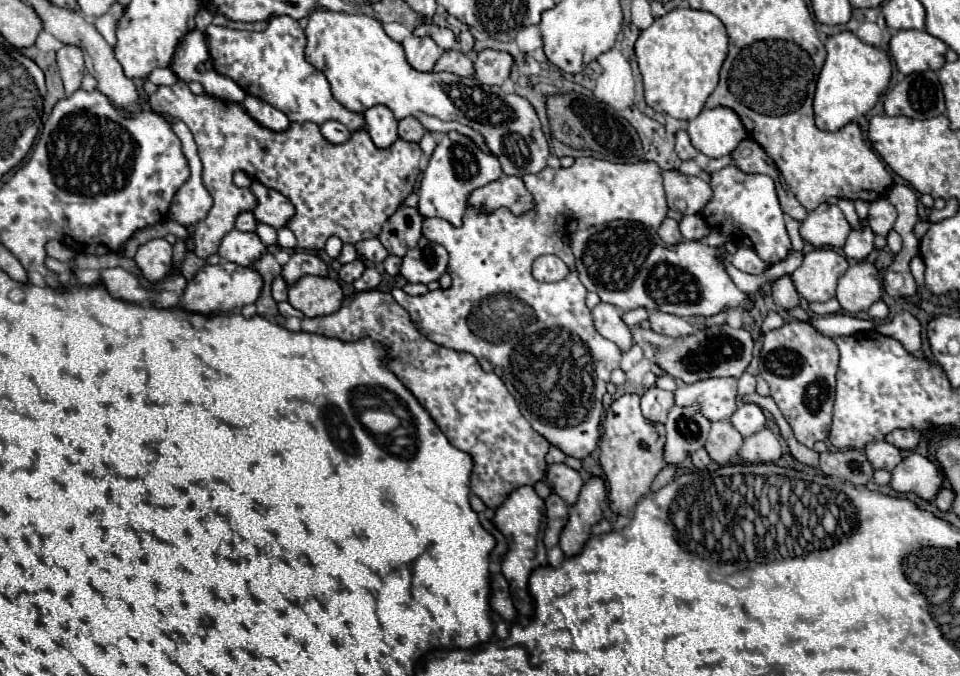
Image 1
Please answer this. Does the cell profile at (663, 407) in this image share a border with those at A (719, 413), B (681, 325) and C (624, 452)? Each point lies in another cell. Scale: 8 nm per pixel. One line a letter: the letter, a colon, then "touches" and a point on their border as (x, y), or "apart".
A: touches (674, 397)
B: apart
C: touches (643, 414)

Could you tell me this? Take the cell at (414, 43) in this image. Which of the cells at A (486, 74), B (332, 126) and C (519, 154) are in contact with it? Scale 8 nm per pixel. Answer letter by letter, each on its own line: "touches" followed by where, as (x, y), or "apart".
A: apart
B: apart
C: touches (409, 63)

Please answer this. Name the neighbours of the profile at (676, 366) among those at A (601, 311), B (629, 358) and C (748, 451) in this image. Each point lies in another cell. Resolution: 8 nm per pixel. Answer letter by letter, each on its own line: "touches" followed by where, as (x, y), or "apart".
A: touches (632, 335)
B: touches (640, 348)
C: apart

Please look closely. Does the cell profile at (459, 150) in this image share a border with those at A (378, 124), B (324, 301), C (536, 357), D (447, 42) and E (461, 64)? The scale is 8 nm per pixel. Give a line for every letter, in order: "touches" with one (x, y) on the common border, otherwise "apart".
A: apart
B: apart
C: touches (449, 221)
D: apart
E: apart

